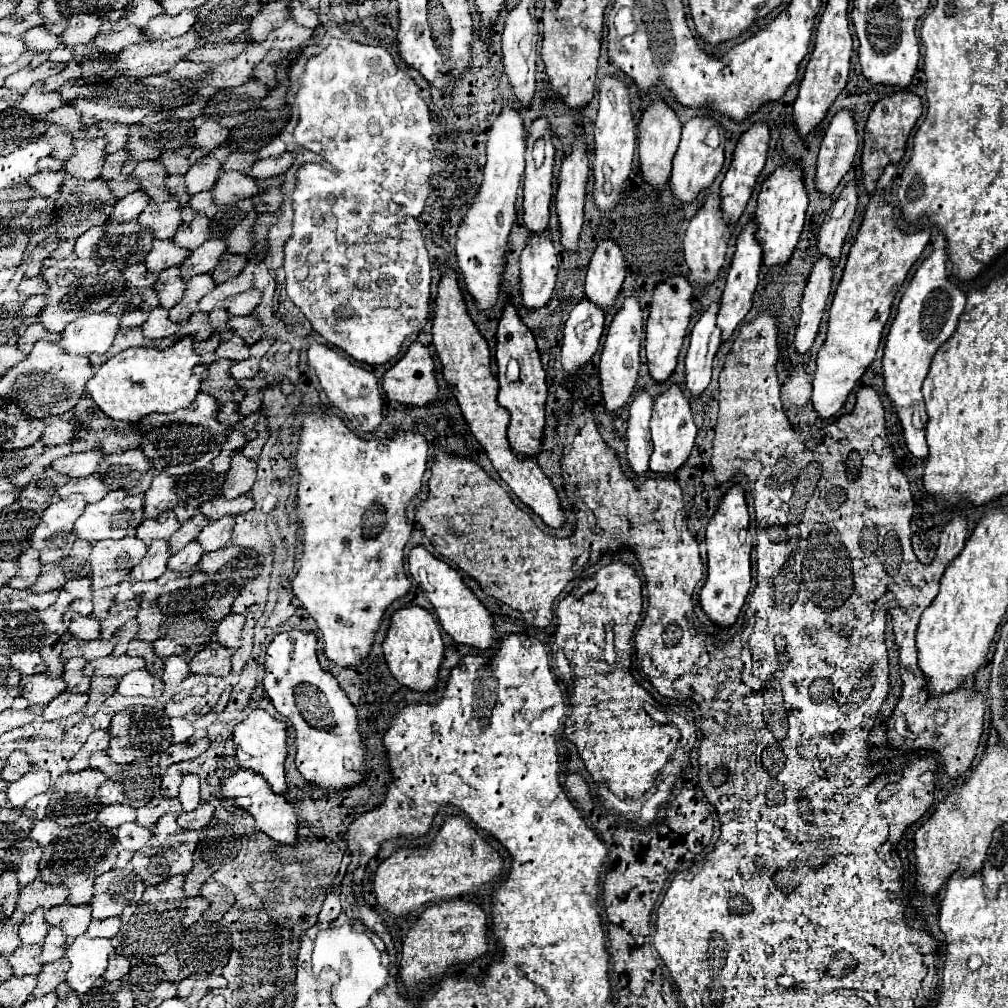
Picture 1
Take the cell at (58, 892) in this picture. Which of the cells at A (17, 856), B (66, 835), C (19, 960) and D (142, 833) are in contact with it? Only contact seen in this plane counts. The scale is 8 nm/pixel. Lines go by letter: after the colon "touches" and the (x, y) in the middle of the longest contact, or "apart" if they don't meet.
A: touches (30, 882)
B: touches (56, 883)
C: apart
D: apart

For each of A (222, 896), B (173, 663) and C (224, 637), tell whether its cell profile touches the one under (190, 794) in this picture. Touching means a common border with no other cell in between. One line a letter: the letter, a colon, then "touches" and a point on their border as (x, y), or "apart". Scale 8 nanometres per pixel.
A: apart
B: apart
C: apart

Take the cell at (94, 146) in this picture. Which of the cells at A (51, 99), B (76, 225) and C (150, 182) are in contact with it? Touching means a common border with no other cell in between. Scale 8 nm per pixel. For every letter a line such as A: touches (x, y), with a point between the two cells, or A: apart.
A: apart
B: touches (82, 178)
C: apart

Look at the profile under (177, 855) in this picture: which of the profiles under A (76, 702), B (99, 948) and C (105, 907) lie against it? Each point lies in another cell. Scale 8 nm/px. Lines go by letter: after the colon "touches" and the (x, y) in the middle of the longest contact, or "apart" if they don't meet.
A: apart
B: apart
C: touches (139, 877)

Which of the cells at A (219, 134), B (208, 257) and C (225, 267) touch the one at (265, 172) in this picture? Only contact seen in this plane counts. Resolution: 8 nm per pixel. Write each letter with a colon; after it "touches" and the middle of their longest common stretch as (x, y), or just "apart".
A: apart
B: apart
C: apart

